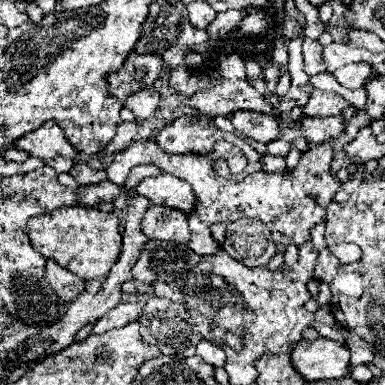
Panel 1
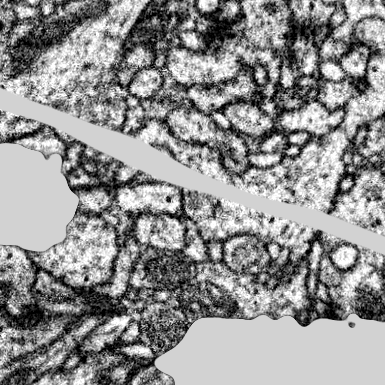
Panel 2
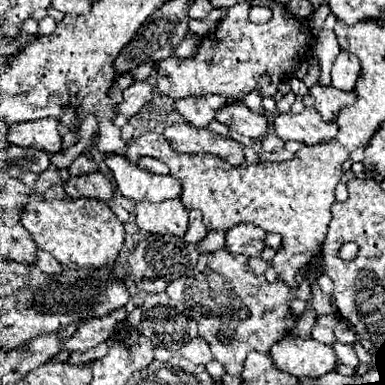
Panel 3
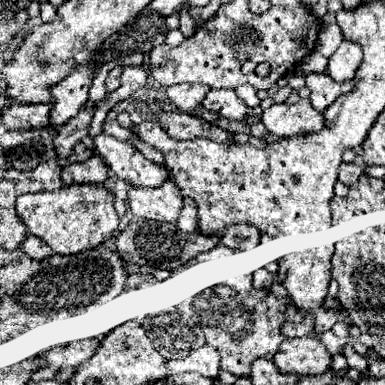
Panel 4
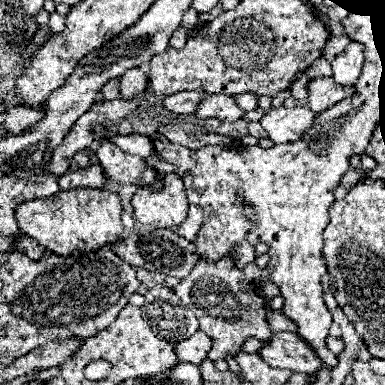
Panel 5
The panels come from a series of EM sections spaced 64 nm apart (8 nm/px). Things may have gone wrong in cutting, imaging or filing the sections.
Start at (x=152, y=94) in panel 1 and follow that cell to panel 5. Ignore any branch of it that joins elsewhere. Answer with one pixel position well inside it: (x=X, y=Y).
(x=133, y=82)

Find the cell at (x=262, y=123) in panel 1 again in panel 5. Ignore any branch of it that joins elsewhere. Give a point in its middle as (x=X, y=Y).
(x=213, y=105)

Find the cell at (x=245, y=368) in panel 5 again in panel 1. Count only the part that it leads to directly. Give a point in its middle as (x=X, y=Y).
(x=275, y=375)

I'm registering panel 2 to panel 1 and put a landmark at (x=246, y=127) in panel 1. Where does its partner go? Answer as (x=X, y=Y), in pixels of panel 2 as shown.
(x=245, y=125)

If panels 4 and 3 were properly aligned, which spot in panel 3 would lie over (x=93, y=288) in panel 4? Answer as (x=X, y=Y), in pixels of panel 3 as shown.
(x=99, y=298)

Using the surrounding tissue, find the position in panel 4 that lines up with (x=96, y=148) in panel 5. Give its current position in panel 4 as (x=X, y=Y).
(x=94, y=138)

